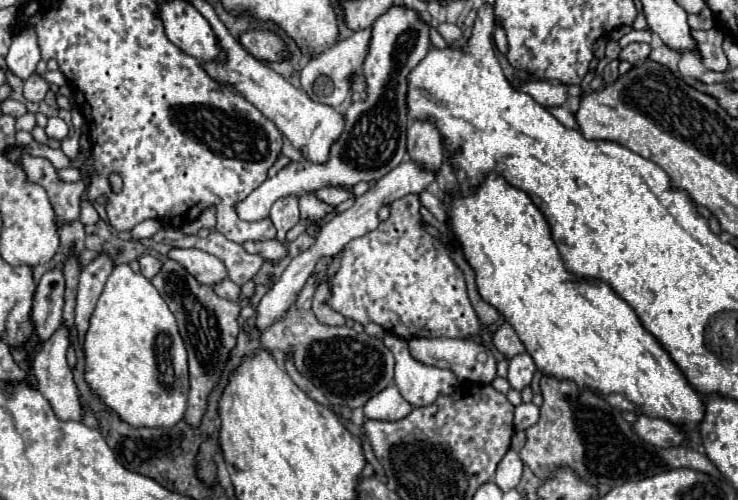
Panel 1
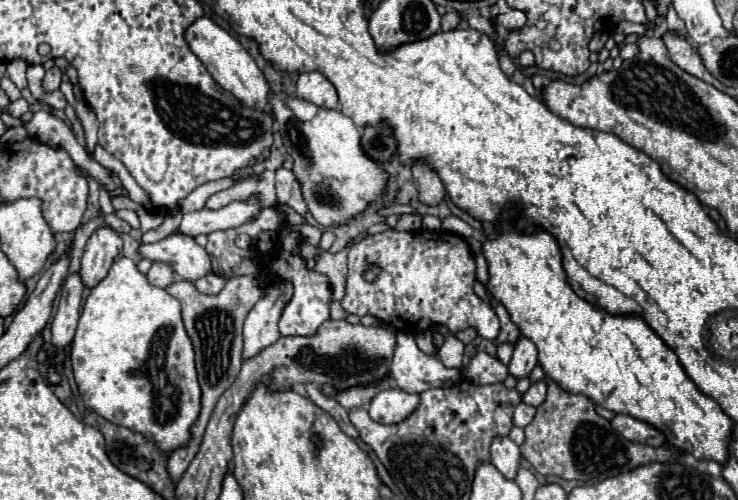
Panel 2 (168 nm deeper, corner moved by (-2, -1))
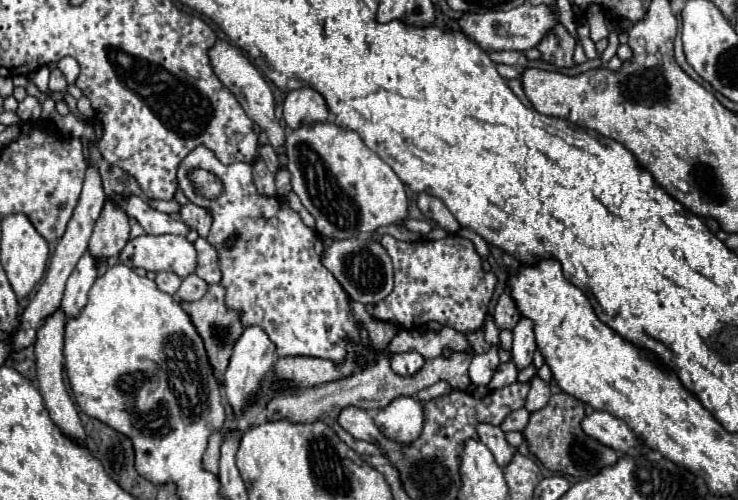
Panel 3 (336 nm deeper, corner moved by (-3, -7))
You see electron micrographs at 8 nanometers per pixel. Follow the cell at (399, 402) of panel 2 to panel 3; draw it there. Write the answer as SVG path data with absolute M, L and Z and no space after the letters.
M414 396L396 398L386 408L374 414L374 424L388 440L408 446L422 432L422 406Z

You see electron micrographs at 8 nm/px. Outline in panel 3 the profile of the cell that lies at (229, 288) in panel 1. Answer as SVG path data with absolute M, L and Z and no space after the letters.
M190 274L190 276L186 276L182 280L176 296L182 302L194 302L194 300L198 300L198 298L202 298L206 294L206 288L208 288L208 284L202 278L198 278L196 274Z

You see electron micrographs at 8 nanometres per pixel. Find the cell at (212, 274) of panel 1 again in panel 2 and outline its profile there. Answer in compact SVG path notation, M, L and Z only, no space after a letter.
M171 234L155 244L141 244L139 254L151 262L169 264L179 278L195 282L211 272L209 254L191 236Z

